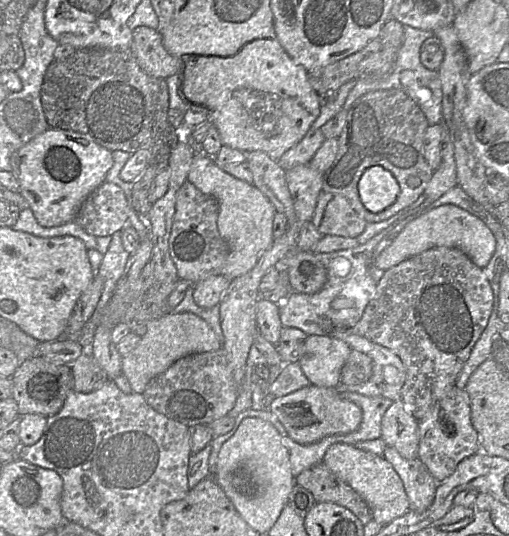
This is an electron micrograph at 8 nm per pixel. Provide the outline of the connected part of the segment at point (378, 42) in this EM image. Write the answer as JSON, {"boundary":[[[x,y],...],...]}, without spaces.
{"boundary":[[[390,17],[382,26],[379,34],[361,50],[331,63],[323,68],[308,71],[308,79],[317,93],[320,105],[332,102],[339,88],[346,82],[356,79],[381,79],[387,76],[395,65],[400,47],[404,41],[404,25]]]}

